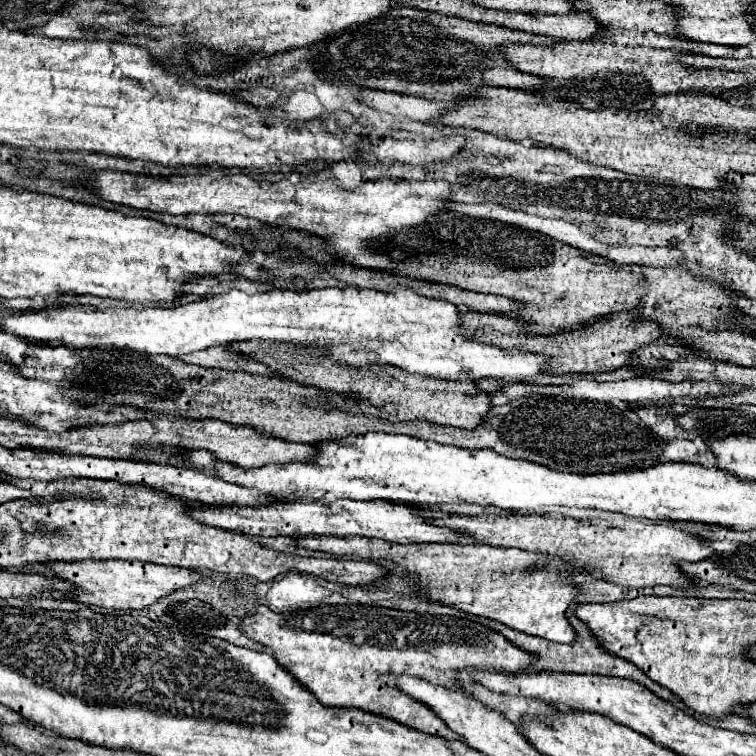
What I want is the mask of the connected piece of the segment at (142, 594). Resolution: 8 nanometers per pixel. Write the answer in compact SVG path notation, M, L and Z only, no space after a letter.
M81 561L81 563L47 563L49 569L57 573L57 577L69 581L75 585L75 591L71 597L75 601L81 601L85 605L99 605L109 609L145 609L151 607L151 603L159 601L161 597L167 597L171 591L179 591L183 587L195 585L203 579L199 571L193 569L175 569L175 567L163 567L163 565L151 565L143 561Z

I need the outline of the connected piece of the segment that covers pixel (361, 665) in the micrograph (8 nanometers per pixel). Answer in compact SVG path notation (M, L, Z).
M259 605L255 613L241 621L241 629L255 641L267 645L277 661L323 705L357 707L443 739L459 739L459 735L417 699L403 695L397 687L379 683L379 675L387 675L387 671L391 675L409 673L449 689L463 689L457 679L457 673L463 669L521 673L539 661L537 655L519 651L515 643L507 643L503 635L475 621L371 605L317 605L289 613L275 613Z

